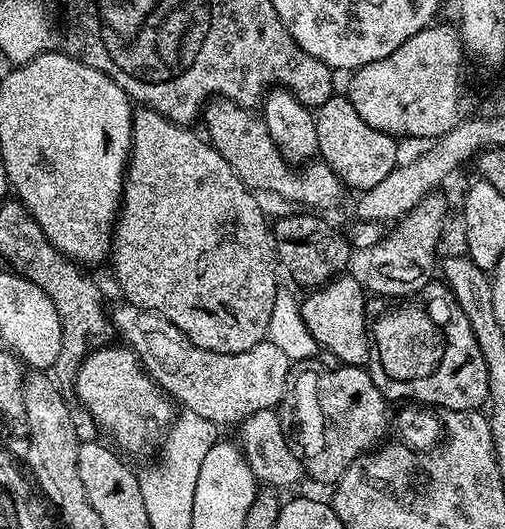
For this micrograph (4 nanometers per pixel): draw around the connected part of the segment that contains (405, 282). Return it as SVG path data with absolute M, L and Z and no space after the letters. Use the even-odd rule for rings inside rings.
M429 194L419 202L409 213L397 223L395 227L375 246L370 252L370 277L365 278L364 284L372 293L378 296L406 296L402 298L414 298L414 295L422 294L430 281L436 276L436 260L434 255L438 252L438 239L442 236L442 227L446 224L446 214L448 207L442 194Z

